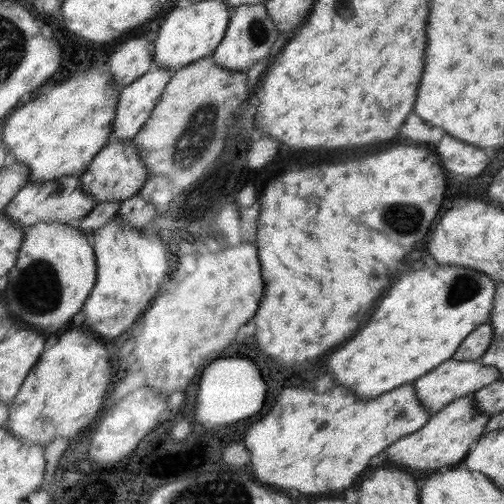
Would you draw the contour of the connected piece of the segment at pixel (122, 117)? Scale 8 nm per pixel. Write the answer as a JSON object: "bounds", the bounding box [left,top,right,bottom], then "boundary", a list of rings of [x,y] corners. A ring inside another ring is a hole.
{"bounds":[111,67,171,142],"boundary":[[[153,67],[122,89],[116,118],[111,125],[112,142],[132,141],[136,137],[150,118],[171,76],[169,70]]]}

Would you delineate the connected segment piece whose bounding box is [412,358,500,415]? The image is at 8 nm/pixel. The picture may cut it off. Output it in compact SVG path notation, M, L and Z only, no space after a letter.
M450 358L412 383L419 402L424 404L424 407L433 415L438 411L442 411L442 408L445 408L453 400L473 393L479 388L488 386L499 378L499 372L495 366L484 366L479 361L460 361Z

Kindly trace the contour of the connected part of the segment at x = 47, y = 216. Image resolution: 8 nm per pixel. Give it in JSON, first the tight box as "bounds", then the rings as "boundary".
{"bounds":[3,176,95,231],"boundary":[[[64,176],[46,182],[29,181],[5,206],[3,212],[13,222],[23,226],[26,231],[30,226],[39,222],[50,222],[51,220],[76,227],[80,219],[95,206],[95,198],[83,192],[80,177]]]}

